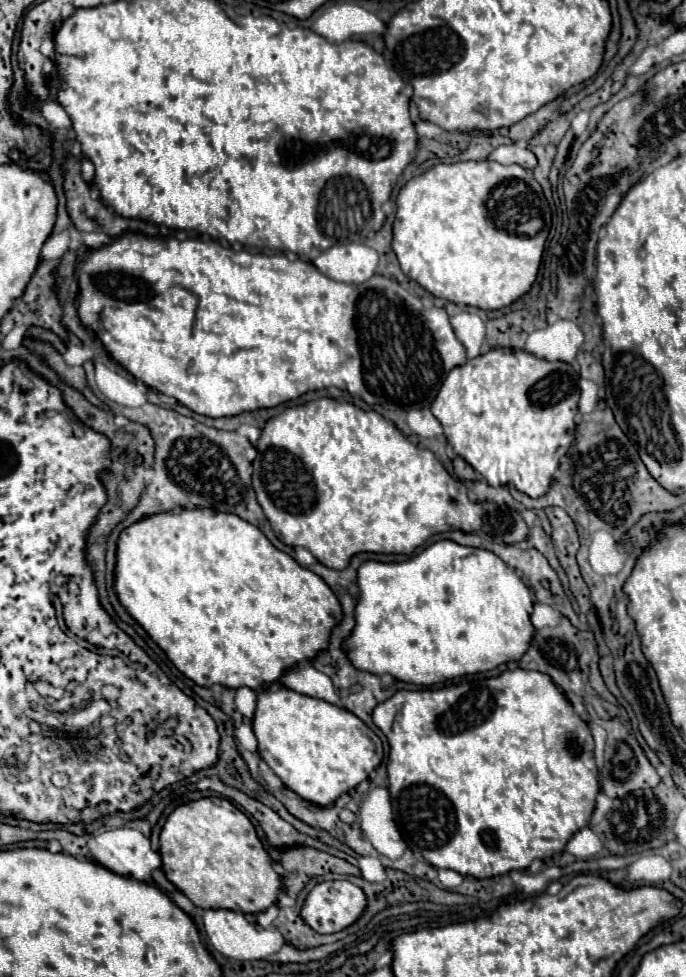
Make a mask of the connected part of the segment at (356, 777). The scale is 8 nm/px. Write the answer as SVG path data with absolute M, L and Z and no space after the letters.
M278 687L276 691L262 689L256 699L256 711L252 717L252 731L258 739L258 755L268 763L268 767L280 777L280 781L298 793L302 799L314 805L330 805L342 793L348 793L360 781L364 781L370 771L374 771L382 761L382 741L374 731L370 731L356 715L348 709L332 705L324 699L314 699L300 695L288 687Z

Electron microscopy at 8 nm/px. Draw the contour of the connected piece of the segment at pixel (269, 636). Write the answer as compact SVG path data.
M182 509L180 513L172 513L172 511L156 513L150 517L142 517L140 521L122 529L122 533L118 535L118 543L116 543L114 591L116 591L122 607L158 643L158 647L168 655L168 659L176 665L176 669L202 687L210 687L210 685L218 683L228 689L238 689L244 685L258 689L264 683L276 683L286 669L290 669L292 665L302 663L302 661L312 661L318 651L326 649L330 631L342 615L342 607L340 607L336 595L322 581L322 577L300 567L290 555L276 549L258 527L250 525L248 521L240 519L238 515L228 515L228 513L220 513L220 511L212 511L212 509Z

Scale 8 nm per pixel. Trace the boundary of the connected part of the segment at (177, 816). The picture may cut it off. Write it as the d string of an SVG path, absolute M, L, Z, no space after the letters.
M206 797L178 805L168 817L160 833L162 871L196 907L200 909L232 909L242 913L266 911L276 903L282 889L280 875L272 869L272 861L262 847L250 819L224 797Z

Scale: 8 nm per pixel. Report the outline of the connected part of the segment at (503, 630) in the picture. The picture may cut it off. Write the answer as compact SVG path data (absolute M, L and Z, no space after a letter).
M442 539L406 561L364 561L358 567L356 585L360 589L354 609L356 625L348 639L344 639L344 651L348 651L348 659L360 671L392 675L398 681L414 685L434 685L462 675L490 671L506 661L518 661L532 641L534 627L530 623L530 611L534 593L516 577L512 567L486 549L462 547Z

